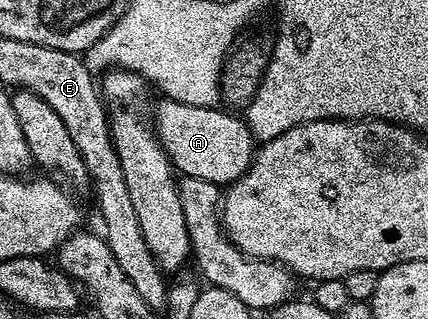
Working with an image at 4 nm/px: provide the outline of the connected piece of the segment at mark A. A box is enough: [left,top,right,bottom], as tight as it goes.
[152,98,256,186]

